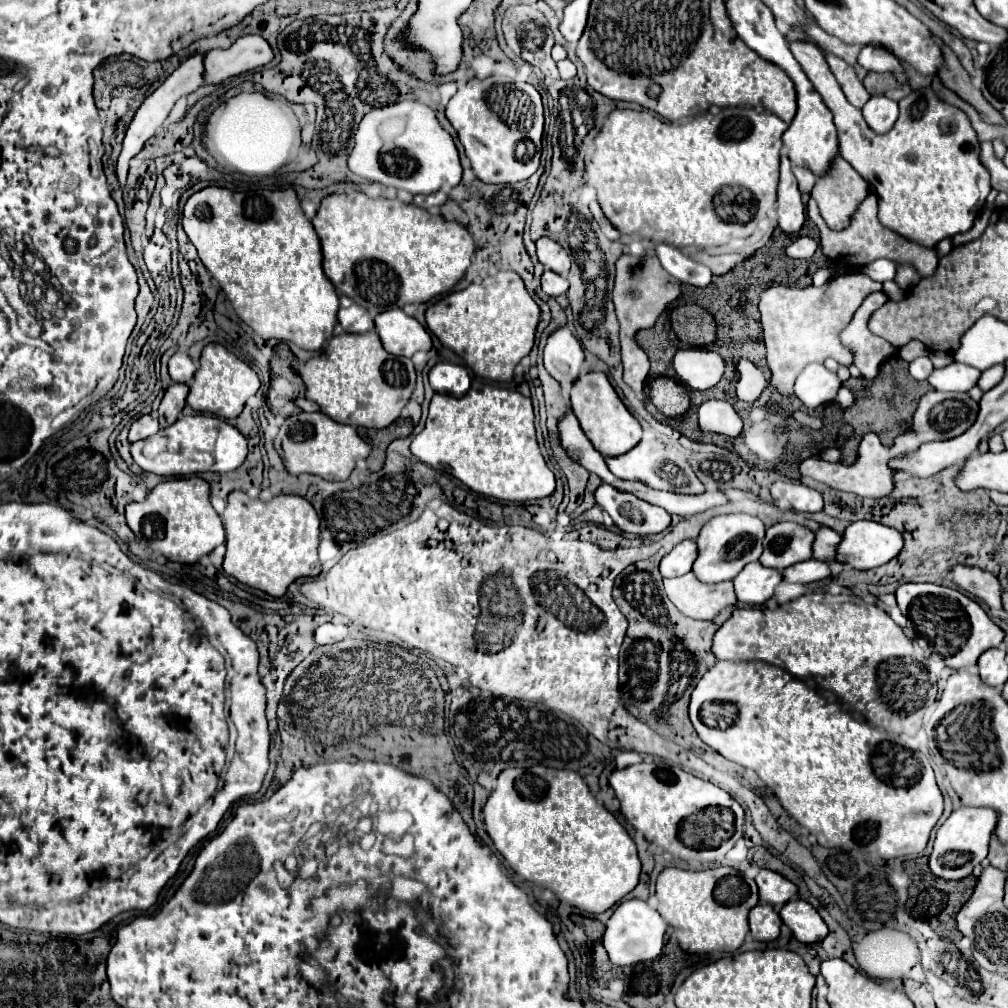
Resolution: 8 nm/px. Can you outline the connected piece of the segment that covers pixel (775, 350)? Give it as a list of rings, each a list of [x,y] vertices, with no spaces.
[[[862,272],[842,274],[828,280],[824,286],[806,286],[804,290],[780,284],[770,286],[762,294],[758,306],[762,314],[766,360],[772,372],[770,384],[782,394],[792,394],[796,376],[810,362],[824,362],[826,358],[834,358],[840,364],[850,366],[852,354],[840,344],[838,336],[852,320],[862,300],[876,290],[882,290],[882,284]]]

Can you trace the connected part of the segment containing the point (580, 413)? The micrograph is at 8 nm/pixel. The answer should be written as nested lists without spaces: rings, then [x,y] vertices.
[[[586,372],[580,376],[576,386],[570,390],[570,400],[572,400],[572,410],[588,436],[588,440],[594,444],[594,448],[604,454],[606,458],[610,456],[622,456],[624,452],[632,450],[640,438],[642,438],[642,426],[640,422],[628,412],[628,408],[622,404],[618,398],[616,390],[608,382],[604,372]]]

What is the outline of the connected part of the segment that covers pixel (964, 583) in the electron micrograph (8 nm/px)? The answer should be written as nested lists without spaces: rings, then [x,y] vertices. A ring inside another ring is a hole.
[[[956,564],[956,566],[950,568],[946,578],[956,582],[962,590],[972,594],[974,598],[980,598],[982,602],[986,602],[990,608],[1000,610],[1000,592],[1002,592],[1002,588],[1000,588],[1000,582],[994,574],[984,572],[976,566]]]

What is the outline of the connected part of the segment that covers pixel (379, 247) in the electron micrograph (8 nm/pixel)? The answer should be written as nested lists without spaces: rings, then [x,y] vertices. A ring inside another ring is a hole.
[[[362,192],[326,196],[312,218],[312,224],[322,242],[322,266],[326,276],[338,292],[366,308],[370,316],[378,316],[384,310],[402,308],[412,302],[430,302],[448,294],[468,270],[474,254],[472,236],[462,224],[444,220],[442,216],[430,214],[414,204],[388,198],[370,198]]]

